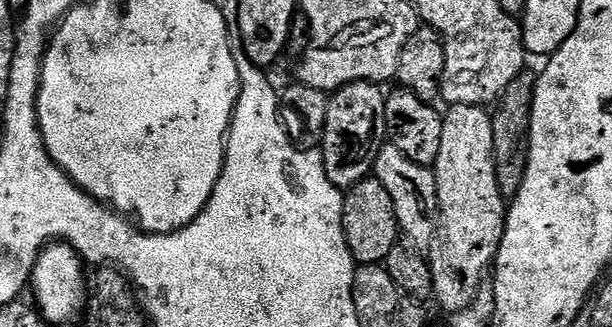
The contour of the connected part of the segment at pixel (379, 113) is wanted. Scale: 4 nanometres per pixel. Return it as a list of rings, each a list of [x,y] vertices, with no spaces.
[[[355,81],[342,89],[332,90],[327,107],[325,128],[319,134],[319,152],[327,179],[334,187],[348,191],[355,183],[370,176],[373,161],[381,150],[385,136],[385,98],[382,86],[372,81]]]

